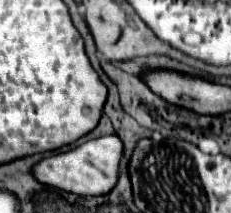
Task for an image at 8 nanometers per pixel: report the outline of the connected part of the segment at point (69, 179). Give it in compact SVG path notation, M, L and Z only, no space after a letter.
M117 135L99 137L93 141L87 141L71 151L53 153L51 157L43 159L35 169L35 177L51 187L57 187L61 191L81 195L81 197L99 197L113 191L119 179L119 159L123 157L123 141Z

